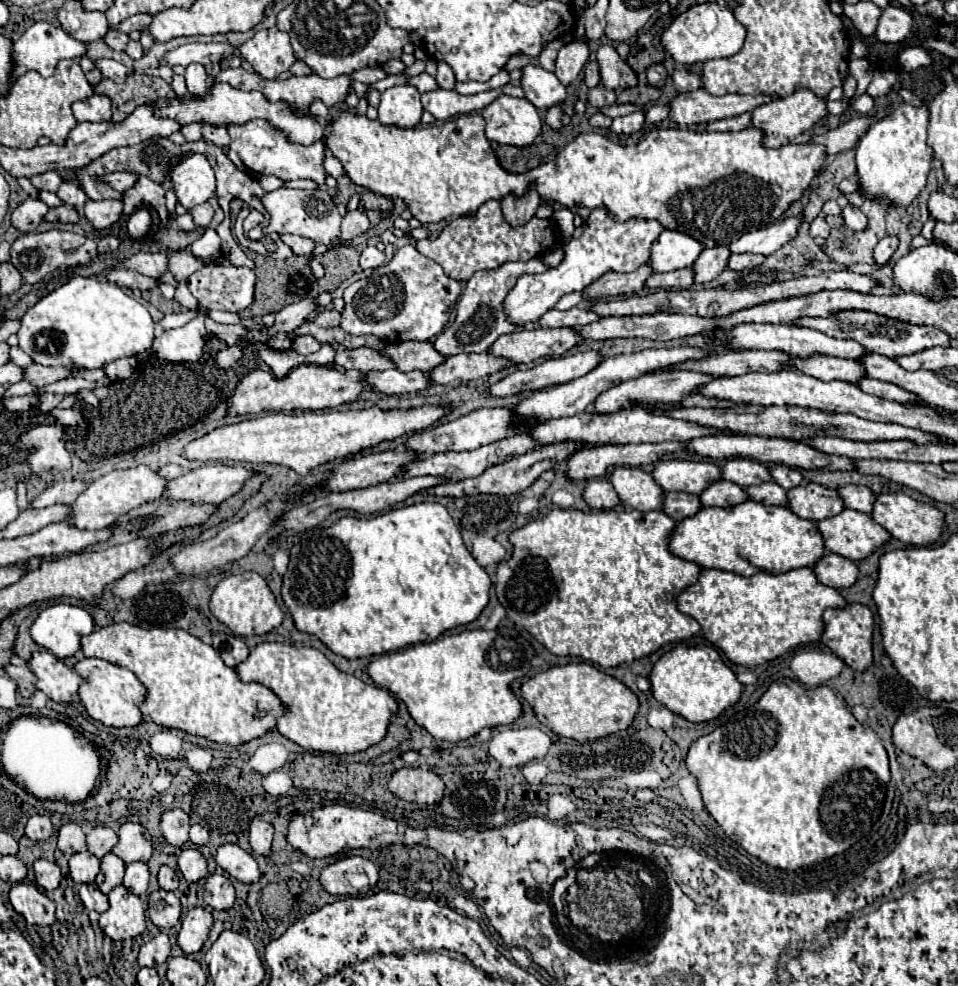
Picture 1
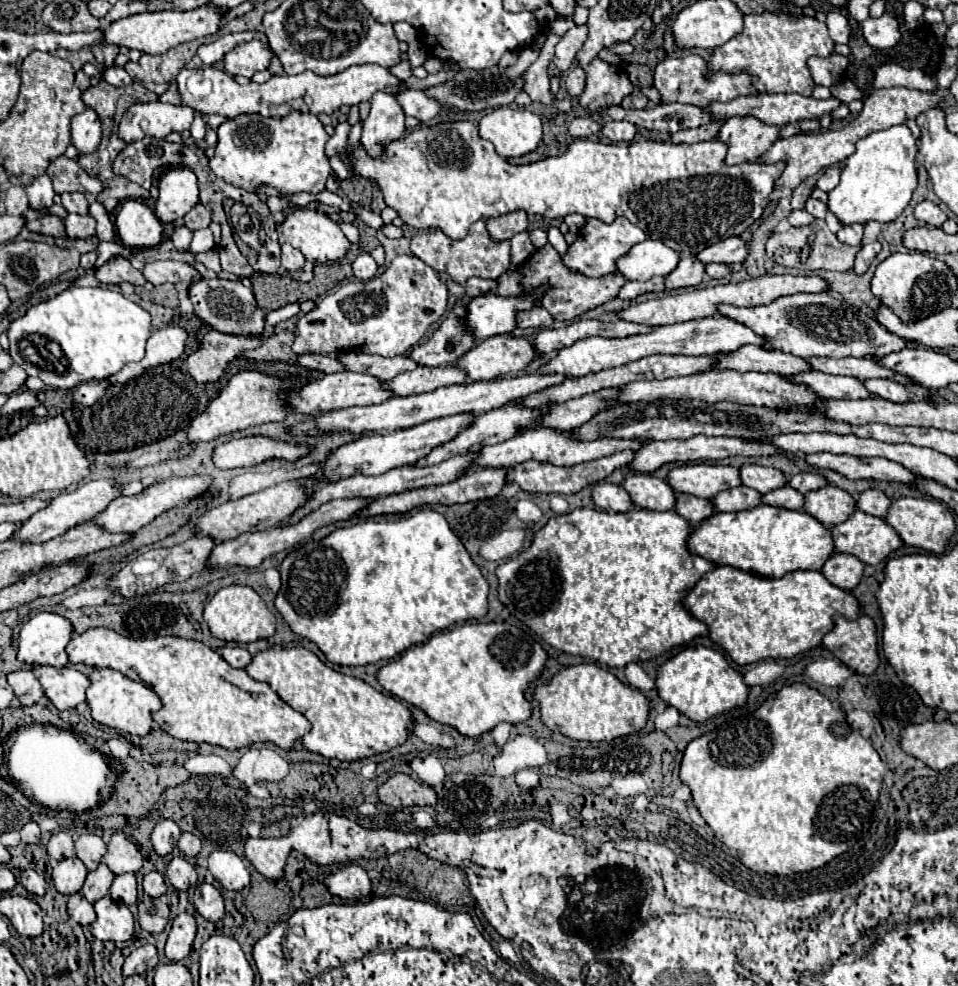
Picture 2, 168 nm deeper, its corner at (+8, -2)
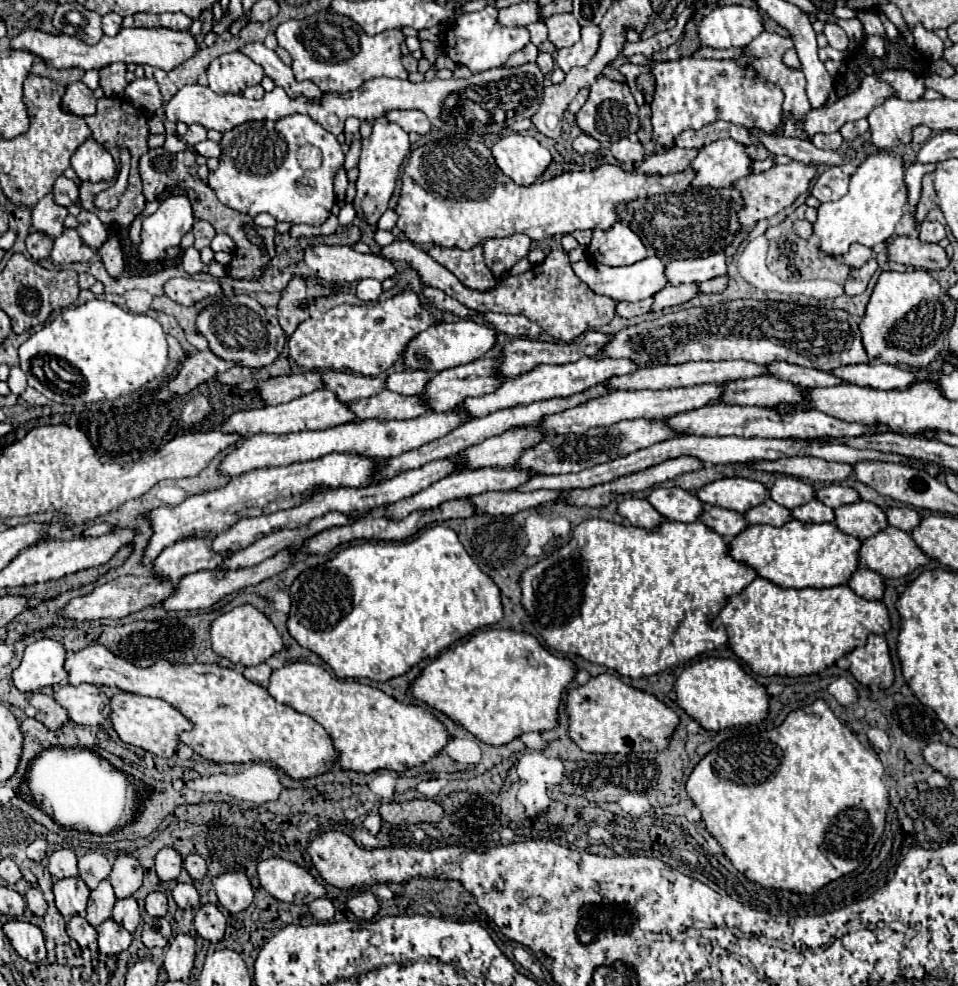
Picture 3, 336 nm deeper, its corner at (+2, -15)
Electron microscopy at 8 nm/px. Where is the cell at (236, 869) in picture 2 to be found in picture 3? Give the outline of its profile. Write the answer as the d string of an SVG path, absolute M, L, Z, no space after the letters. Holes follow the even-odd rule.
M227 872L213 878L213 888L219 904L231 914L243 912L253 902L253 890L243 872Z

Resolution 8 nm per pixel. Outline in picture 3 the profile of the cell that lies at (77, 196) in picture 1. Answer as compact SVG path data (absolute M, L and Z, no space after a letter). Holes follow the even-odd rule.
M81 210L77 218L79 218L77 232L85 242L85 246L89 246L91 250L99 250L101 244L105 244L107 240L107 228L101 224L101 220L93 212L87 212L87 210Z

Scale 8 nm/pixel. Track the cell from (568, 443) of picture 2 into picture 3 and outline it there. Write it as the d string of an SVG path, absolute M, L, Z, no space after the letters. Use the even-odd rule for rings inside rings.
M481 468L481 470L463 470L463 472L453 472L453 476L447 476L445 480L439 480L437 484L431 484L429 488L393 502L385 508L385 516L389 516L389 520L403 520L405 516L409 516L415 510L431 510L437 508L439 504L447 502L447 500L455 500L455 498L469 498L473 494L481 494L481 492L493 492L493 490L509 490L509 488L517 488L519 484L527 482L531 476L535 476L529 470L511 470L511 468Z

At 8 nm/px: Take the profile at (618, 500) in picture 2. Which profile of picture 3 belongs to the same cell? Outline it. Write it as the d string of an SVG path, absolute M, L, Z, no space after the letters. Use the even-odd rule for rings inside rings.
M627 498L619 504L619 514L623 518L627 518L627 522L631 522L633 526L641 526L641 528L655 528L661 522L665 522L665 518L647 502L647 500L639 500L639 498Z

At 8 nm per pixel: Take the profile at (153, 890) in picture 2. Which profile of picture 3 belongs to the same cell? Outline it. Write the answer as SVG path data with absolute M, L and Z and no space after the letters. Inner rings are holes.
M151 892L147 898L145 898L145 910L151 918L159 918L159 916L165 916L167 914L167 898L163 892Z

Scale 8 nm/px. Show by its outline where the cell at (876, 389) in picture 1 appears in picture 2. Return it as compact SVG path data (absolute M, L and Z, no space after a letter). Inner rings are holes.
M809 371L803 375L789 377L793 383L805 383L809 385L817 395L825 399L871 399L871 391L863 387L863 381L855 377L837 377L837 375L827 375L821 371Z

